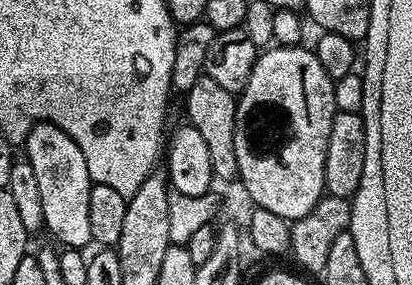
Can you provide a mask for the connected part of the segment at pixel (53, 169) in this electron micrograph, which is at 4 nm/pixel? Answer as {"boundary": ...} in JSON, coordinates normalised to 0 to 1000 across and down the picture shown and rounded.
{"boundary":[[[92,428],[68,463],[58,502],[58,554],[87,604],[104,719],[109,804],[133,853],[160,870],[209,870],[221,860],[221,789],[214,772],[214,688],[218,684],[218,607],[204,575],[204,533],[184,519],[184,491],[165,477],[136,435]]]}

